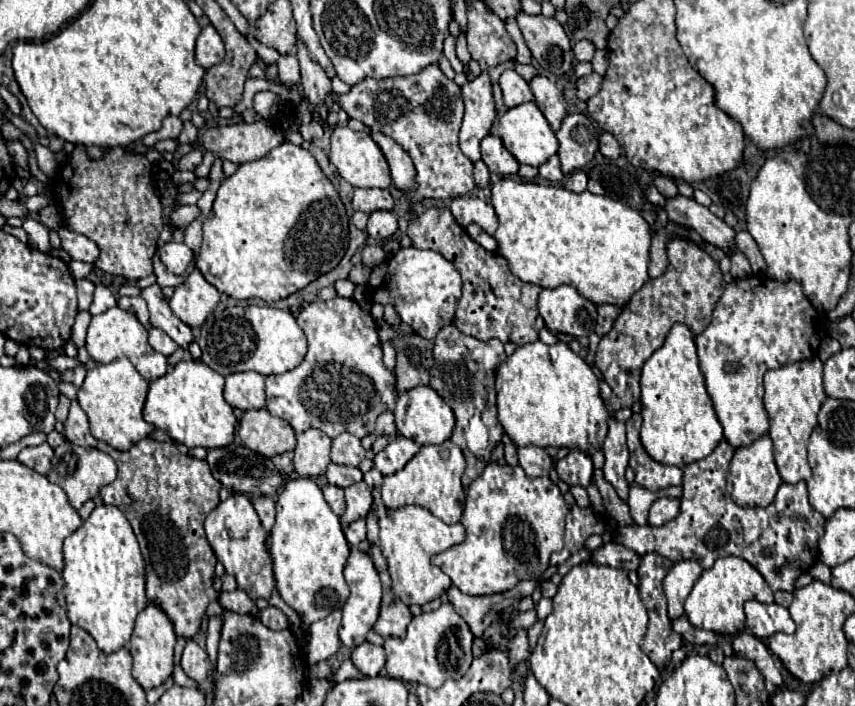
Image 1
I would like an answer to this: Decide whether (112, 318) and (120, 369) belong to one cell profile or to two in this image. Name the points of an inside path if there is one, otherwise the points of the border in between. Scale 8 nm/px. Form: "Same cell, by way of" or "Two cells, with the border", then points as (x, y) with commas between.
Two cells, with the border (92, 365), (108, 364), (116, 359), (127, 357), (132, 362), (132, 365), (136, 367), (138, 373), (149, 382)

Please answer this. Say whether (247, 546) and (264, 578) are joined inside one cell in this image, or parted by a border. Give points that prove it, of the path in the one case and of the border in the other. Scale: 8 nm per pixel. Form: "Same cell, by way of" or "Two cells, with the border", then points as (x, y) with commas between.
Same cell, by way of (267, 567)

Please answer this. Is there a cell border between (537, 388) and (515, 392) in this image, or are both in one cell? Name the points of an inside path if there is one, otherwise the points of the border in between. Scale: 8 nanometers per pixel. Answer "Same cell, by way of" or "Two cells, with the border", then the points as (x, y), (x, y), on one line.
Same cell, by way of (517, 392)

